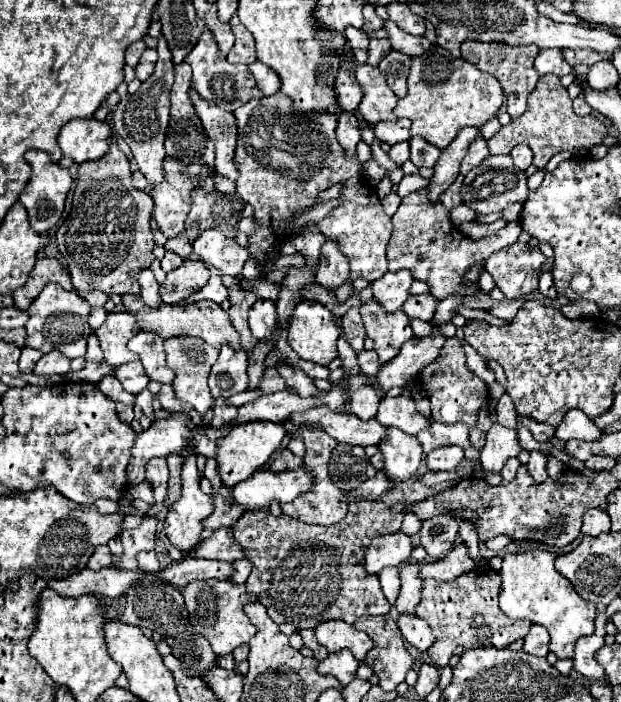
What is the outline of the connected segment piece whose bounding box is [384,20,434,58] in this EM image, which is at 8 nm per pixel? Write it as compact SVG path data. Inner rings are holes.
M392 20L386 22L384 28L388 30L388 40L390 40L392 48L402 52L402 54L408 54L410 58L422 56L424 52L434 48L434 42L430 42L428 38L424 38L424 36L412 36L412 34L400 30Z

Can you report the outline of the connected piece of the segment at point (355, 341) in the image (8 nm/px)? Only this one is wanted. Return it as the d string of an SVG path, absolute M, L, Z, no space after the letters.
M350 308L348 314L342 318L342 328L344 328L344 336L348 340L348 344L352 346L352 350L356 354L360 354L364 348L362 348L362 342L366 338L366 332L364 332L364 326L362 326L362 316L358 312L358 308Z

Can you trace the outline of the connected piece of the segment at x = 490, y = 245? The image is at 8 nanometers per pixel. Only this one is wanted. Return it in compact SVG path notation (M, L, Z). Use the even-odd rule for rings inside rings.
M426 188L416 190L402 200L398 212L392 216L392 224L394 224L394 230L386 248L388 270L392 272L402 268L410 270L414 280L422 280L430 286L430 294L436 300L444 300L458 292L464 296L476 294L478 286L466 286L460 280L466 268L470 268L478 260L488 260L488 256L492 256L494 252L514 244L522 232L520 222L510 222L506 228L478 242L472 238L466 238L452 226L448 210L442 204L430 204L430 200L426 198Z

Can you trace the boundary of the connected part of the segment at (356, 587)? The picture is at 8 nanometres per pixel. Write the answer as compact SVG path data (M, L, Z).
M414 480L408 484L398 484L376 500L360 500L360 498L350 496L346 516L338 524L332 524L332 526L304 524L286 514L274 516L268 508L254 508L254 510L244 512L240 516L240 520L232 526L232 530L234 530L234 538L242 544L246 558L254 564L250 578L246 582L248 592L260 596L260 602L266 606L268 616L276 624L290 622L298 630L300 628L316 628L318 624L328 622L328 620L344 620L348 624L354 624L358 616L388 614L390 604L380 590L378 576L370 576L364 570L364 552L376 536L394 534L400 530L400 524L404 518L402 510L406 504L420 502L426 498L426 494L434 494L434 492L448 490L448 488L450 488L450 484L440 484L440 486L428 488L428 486L420 484L418 480Z

